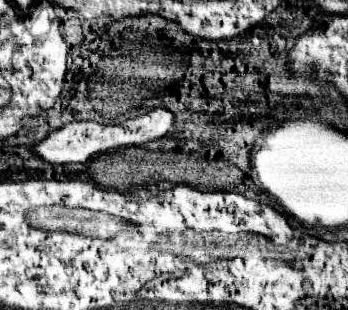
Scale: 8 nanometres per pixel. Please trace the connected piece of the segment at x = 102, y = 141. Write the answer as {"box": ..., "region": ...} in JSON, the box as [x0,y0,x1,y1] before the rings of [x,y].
{"box":[32,109,174,163],"region":[[[152,109],[144,115],[128,119],[124,123],[94,123],[94,121],[70,123],[62,129],[52,131],[44,141],[34,145],[32,149],[48,163],[86,163],[92,157],[106,153],[106,151],[112,151],[112,149],[142,147],[148,141],[154,141],[154,139],[168,135],[172,125],[174,125],[174,115],[168,109]]]}

